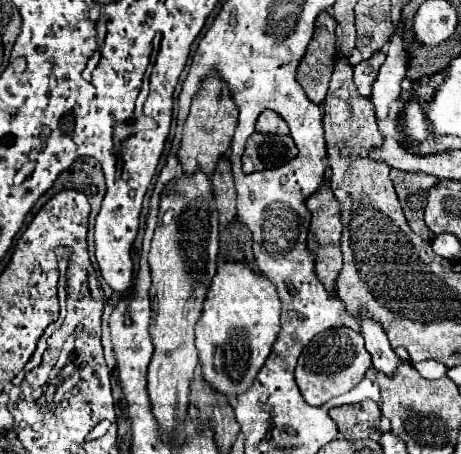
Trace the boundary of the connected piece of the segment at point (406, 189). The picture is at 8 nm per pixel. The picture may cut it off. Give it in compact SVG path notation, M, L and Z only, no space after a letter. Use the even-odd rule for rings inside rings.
M390 170L390 178L394 182L398 200L402 204L410 228L424 240L432 242L434 234L424 224L424 208L428 200L428 190L438 182L438 178L422 172L402 172L402 170Z

